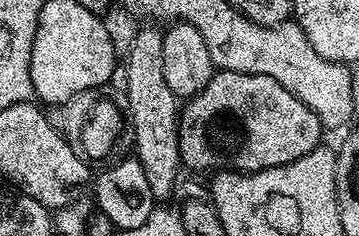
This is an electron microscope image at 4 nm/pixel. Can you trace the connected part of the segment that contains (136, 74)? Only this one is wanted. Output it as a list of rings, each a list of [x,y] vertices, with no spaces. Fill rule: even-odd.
[[[154,24],[143,26],[146,27],[131,40],[130,51],[126,54],[126,102],[130,105],[130,122],[134,125],[133,153],[144,168],[144,176],[148,176],[148,188],[152,196],[162,200],[173,192],[178,182],[180,102],[164,81],[163,31]]]

